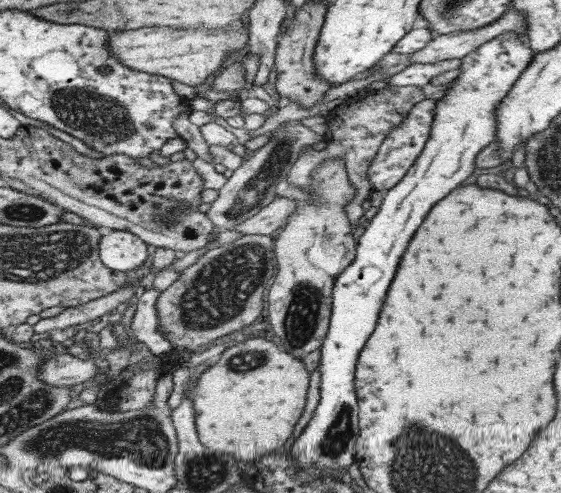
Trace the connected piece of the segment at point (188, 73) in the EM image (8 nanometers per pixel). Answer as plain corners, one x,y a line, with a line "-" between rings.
238,20
218,28
174,29
166,26
108,32
108,54
124,66
150,74
168,77
184,85
196,87
206,83
224,61
246,48
247,23

